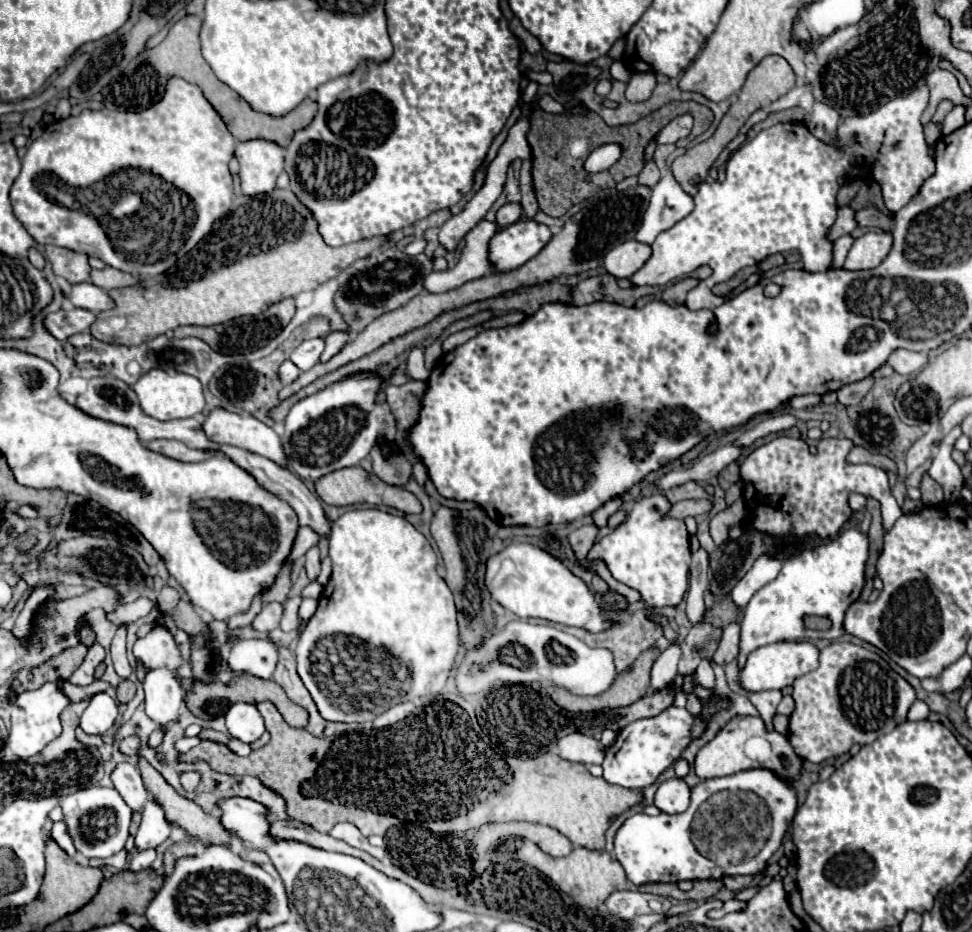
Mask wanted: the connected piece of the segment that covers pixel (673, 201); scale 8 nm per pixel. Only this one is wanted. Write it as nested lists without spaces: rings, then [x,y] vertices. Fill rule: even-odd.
[[[670,171],[662,175],[658,185],[652,187],[650,205],[644,213],[644,219],[634,235],[636,241],[652,245],[652,241],[678,221],[682,221],[694,209],[694,201],[686,195],[680,185],[676,185]]]

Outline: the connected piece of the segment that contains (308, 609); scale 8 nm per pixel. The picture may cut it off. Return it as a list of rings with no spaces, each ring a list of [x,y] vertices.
[[[302,599],[302,605],[300,605],[300,609],[298,609],[300,621],[308,621],[308,619],[314,615],[316,607],[318,607],[318,603],[316,603],[314,599]]]

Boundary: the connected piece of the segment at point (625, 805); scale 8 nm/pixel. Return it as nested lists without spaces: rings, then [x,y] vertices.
[[[552,751],[526,761],[508,757],[508,767],[512,769],[512,785],[508,785],[508,789],[500,789],[500,793],[492,793],[492,797],[488,797],[488,805],[484,805],[484,809],[476,809],[476,817],[468,817],[468,821],[534,821],[562,829],[562,833],[576,845],[586,849],[604,849],[604,835],[612,817],[642,803],[644,799],[642,793],[610,785],[602,777],[590,775],[582,763],[566,761]]]

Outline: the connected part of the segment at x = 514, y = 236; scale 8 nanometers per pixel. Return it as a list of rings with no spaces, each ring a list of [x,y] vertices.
[[[532,219],[516,221],[496,231],[488,243],[488,255],[494,271],[508,273],[518,269],[528,259],[532,259],[548,243],[550,237],[550,229]]]

